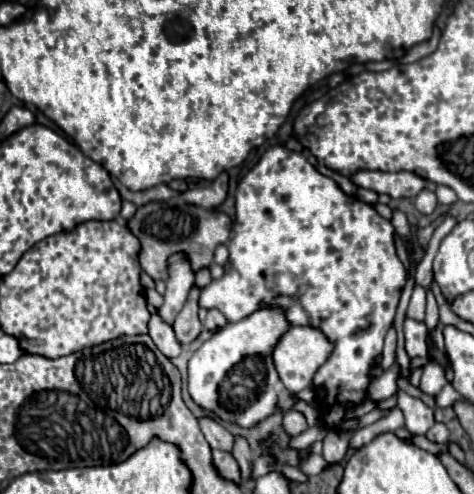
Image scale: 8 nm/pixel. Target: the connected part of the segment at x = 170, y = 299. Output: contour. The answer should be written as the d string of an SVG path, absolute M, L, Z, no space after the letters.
M174 254L168 260L170 264L170 278L166 280L166 294L164 304L158 308L158 316L172 326L174 318L182 310L190 288L194 286L194 272L182 254Z

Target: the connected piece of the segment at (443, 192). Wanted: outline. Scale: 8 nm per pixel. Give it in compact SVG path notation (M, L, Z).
M438 186L436 188L436 198L438 198L438 202L442 206L452 206L458 200L458 196L454 194L454 190L450 190L448 186Z

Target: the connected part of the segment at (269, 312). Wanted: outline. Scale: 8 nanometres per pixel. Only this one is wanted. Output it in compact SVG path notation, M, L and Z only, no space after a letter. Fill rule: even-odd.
M262 306L248 318L214 332L188 362L188 392L192 400L202 410L242 428L254 428L272 416L278 410L278 372L272 362L272 350L288 328L280 308Z

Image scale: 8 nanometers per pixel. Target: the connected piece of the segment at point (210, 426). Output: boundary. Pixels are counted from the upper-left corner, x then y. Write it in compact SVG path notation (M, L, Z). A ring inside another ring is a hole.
M202 418L202 420L200 420L200 428L202 428L202 434L204 434L204 438L208 440L210 448L224 450L224 452L232 452L234 436L232 436L226 428L222 428L220 424L216 424L216 422L210 420L210 418Z

